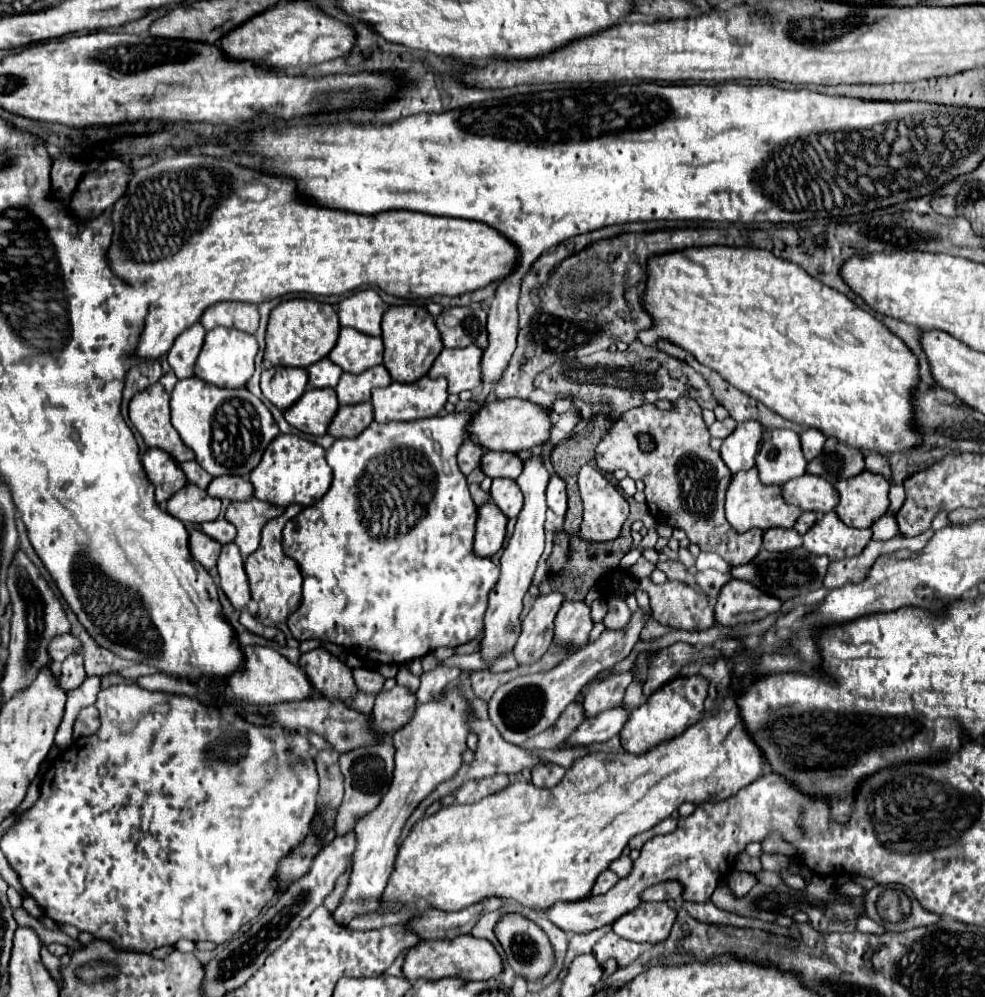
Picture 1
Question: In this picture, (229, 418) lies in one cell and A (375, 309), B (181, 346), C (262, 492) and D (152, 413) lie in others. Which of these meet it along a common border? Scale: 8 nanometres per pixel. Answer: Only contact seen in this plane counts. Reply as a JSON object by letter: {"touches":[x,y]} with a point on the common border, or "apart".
{"A":"apart","B":{"touches":[186,377]},"C":{"touches":[263,454]},"D":{"touches":[177,430]}}

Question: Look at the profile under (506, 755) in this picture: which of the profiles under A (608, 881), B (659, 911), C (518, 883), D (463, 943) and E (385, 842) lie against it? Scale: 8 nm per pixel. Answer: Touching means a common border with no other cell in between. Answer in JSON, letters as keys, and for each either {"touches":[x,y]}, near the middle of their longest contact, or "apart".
{"A":"apart","B":"apart","C":{"touches":[409,830]},"D":"apart","E":{"touches":[423,799]}}

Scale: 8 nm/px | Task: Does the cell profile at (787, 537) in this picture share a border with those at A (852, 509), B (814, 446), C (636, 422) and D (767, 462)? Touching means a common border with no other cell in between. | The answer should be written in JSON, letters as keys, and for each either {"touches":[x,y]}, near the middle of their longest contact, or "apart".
{"A":"apart","B":"apart","C":{"touches":[762,539]},"D":"apart"}

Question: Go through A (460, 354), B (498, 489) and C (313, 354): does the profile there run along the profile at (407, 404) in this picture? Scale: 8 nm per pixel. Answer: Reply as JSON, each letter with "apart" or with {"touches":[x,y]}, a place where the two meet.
{"A":{"touches":[440,377]},"B":"apart","C":"apart"}

